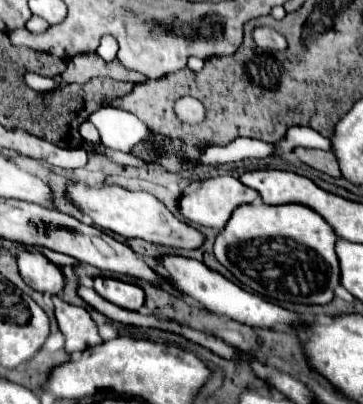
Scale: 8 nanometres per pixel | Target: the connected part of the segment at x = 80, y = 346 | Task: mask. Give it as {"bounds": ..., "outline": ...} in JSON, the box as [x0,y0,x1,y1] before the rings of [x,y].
{"bounds":[52,296,102,352],"outline":[[[52,296],[54,312],[58,320],[58,328],[66,338],[66,352],[82,352],[88,346],[96,346],[102,342],[96,324],[92,322],[90,314],[82,306],[72,306],[58,296]]]}

